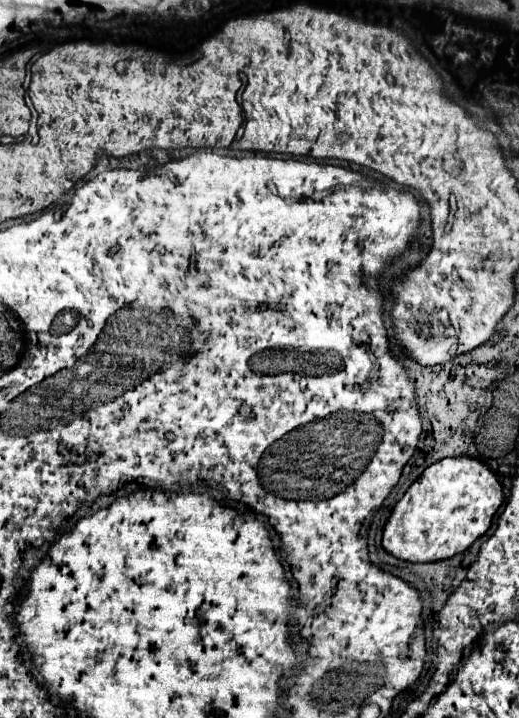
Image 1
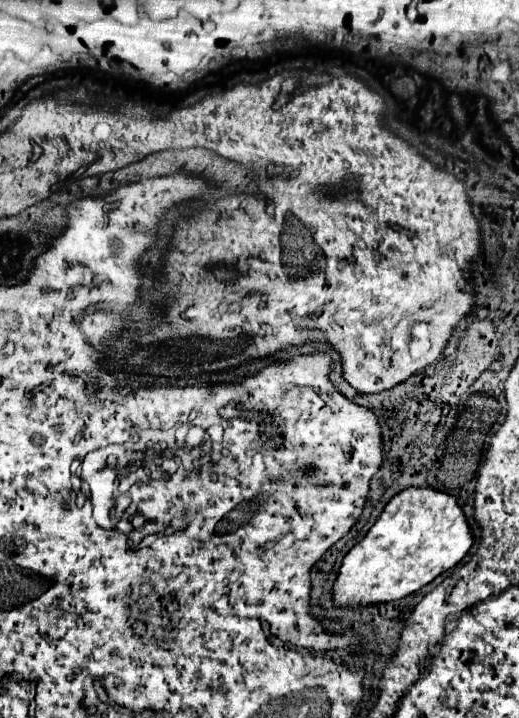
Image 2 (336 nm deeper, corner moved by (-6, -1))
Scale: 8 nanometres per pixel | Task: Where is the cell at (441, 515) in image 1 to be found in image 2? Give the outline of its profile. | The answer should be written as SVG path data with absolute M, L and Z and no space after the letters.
M431 486L405 488L389 500L367 536L345 556L333 586L335 606L401 600L453 568L471 546L473 532L455 496Z

